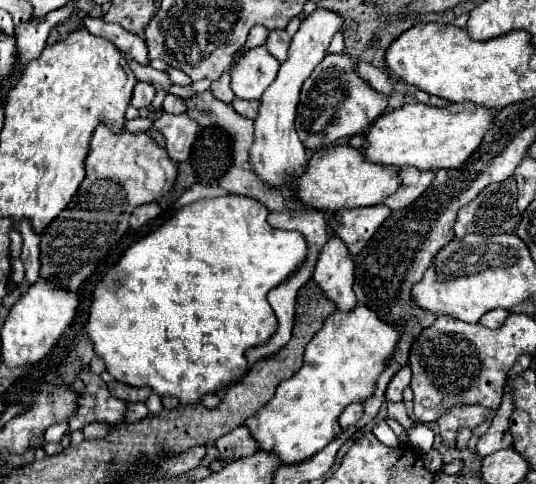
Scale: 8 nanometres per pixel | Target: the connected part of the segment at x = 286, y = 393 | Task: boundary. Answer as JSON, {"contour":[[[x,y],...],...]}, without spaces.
{"contour":[[[355,305],[351,311],[337,311],[331,317],[325,319],[323,327],[315,333],[315,337],[309,341],[303,357],[303,367],[283,385],[279,385],[275,397],[255,413],[245,427],[251,431],[255,441],[259,443],[259,449],[263,451],[273,451],[279,455],[279,459],[289,465],[289,463],[301,463],[321,451],[327,443],[335,441],[341,435],[341,425],[339,425],[339,413],[351,403],[363,403],[371,393],[375,393],[375,381],[379,373],[387,367],[389,359],[393,357],[399,337],[403,335],[401,325],[397,323],[387,323],[383,317],[379,317],[373,309],[367,309],[367,305]]]}

